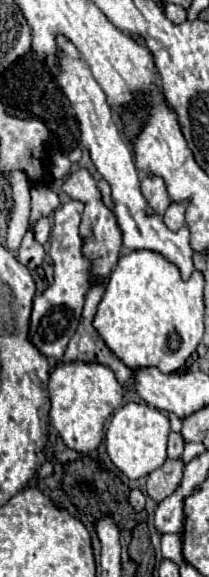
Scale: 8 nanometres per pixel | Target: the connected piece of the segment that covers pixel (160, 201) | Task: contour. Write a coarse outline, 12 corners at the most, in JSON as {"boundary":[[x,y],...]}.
{"boundary":[[157,176],[141,180],[149,208],[163,216],[171,204],[165,182]]}

